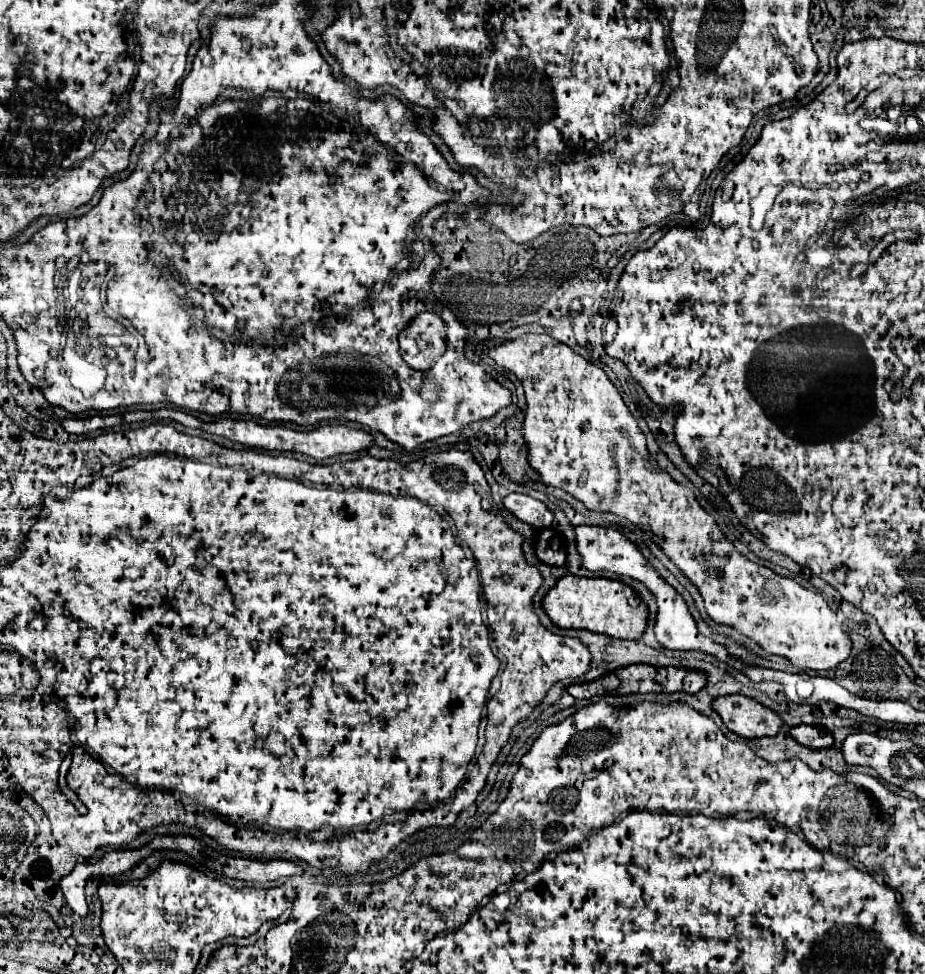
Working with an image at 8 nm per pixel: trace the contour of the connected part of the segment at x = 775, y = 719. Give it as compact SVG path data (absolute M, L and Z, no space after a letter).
M744 695L716 697L712 701L712 709L730 731L746 739L774 735L780 727L784 727L784 721L774 711Z

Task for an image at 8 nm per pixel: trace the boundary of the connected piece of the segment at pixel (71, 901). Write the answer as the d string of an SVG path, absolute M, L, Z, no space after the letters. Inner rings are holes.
M76 865L76 869L60 881L60 889L66 897L68 907L80 917L88 915L84 885L86 885L86 879L90 877L92 877L92 865Z

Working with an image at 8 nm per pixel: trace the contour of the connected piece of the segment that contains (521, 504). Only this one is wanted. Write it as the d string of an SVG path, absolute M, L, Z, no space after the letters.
M508 493L504 497L504 507L520 521L536 527L536 529L544 529L552 525L552 513L548 511L548 507L538 501L532 499L528 495L522 493Z

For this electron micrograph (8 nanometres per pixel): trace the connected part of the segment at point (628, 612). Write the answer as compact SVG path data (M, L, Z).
M566 573L544 595L542 609L560 629L586 629L618 639L640 639L648 623L648 609L632 587L614 579L578 577Z

